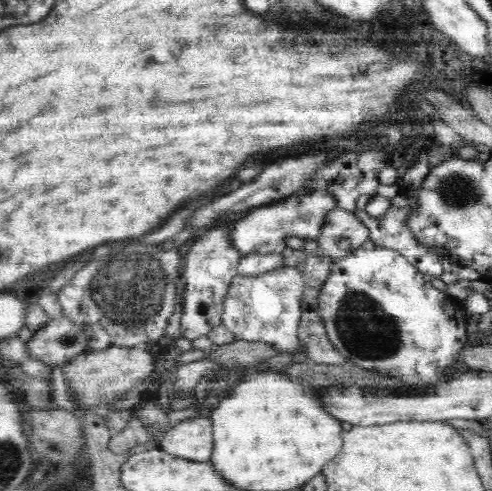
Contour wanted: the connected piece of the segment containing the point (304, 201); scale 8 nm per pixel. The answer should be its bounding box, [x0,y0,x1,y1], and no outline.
[228,193,336,256]

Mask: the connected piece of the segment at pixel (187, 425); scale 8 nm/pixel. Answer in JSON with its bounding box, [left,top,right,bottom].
[159,418,213,462]

